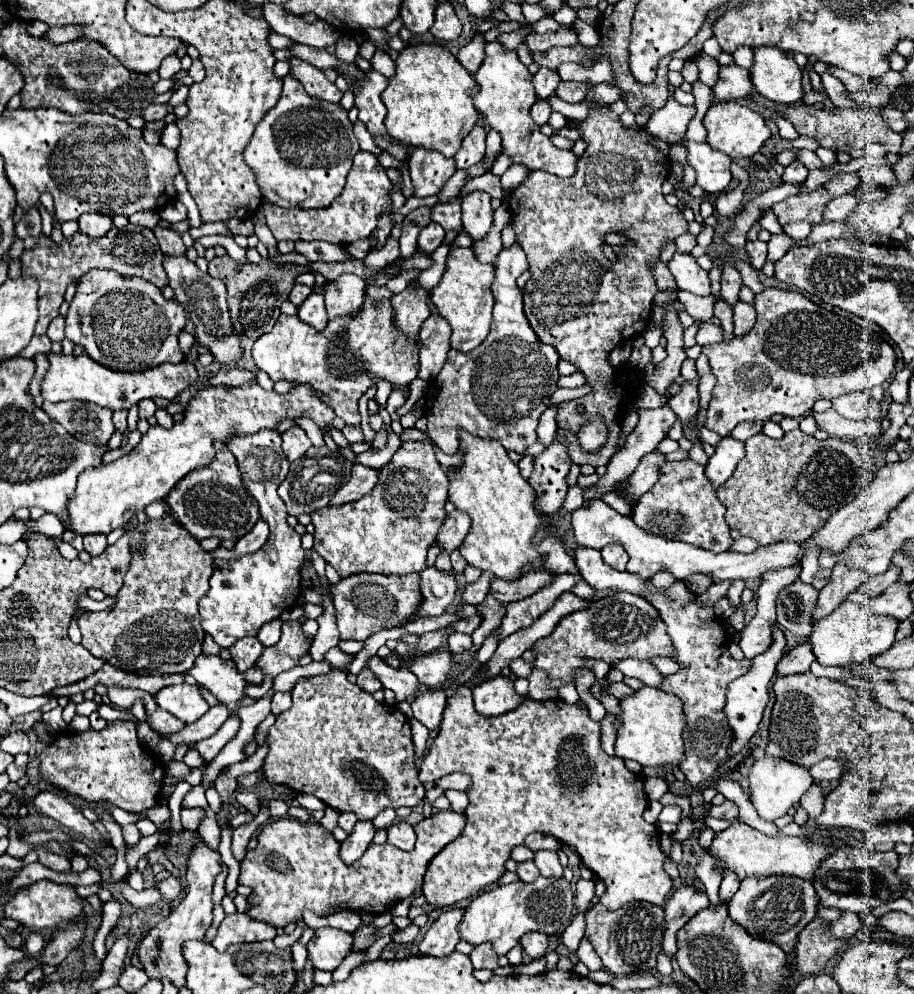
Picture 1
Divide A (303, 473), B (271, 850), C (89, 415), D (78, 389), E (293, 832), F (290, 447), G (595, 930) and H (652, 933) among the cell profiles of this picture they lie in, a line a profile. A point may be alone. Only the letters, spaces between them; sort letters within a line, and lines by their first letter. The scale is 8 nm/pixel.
A
B E
C
D
F
G H

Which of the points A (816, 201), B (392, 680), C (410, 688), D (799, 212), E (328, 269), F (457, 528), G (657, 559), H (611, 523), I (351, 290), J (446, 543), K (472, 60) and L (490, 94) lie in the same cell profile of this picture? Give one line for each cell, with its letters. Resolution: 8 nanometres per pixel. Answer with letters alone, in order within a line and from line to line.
A D
B C
E
F J
G H
I
K
L

